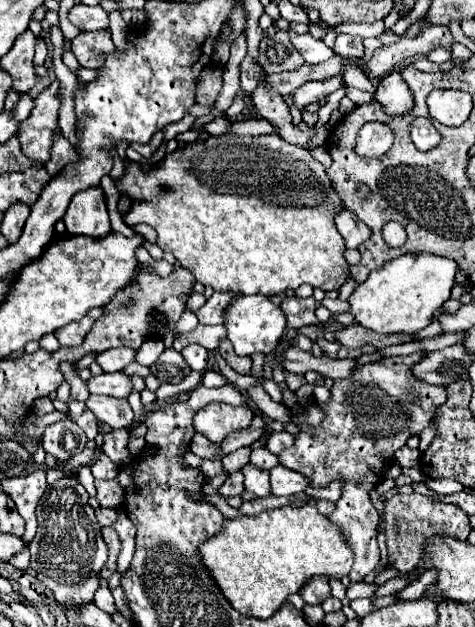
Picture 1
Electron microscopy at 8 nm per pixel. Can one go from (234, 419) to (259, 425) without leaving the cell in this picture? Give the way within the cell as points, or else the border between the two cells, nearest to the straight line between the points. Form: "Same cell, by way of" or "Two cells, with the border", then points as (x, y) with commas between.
Two cells, with the border (218, 445), (221, 445), (223, 443), (223, 440), (226, 440), (230, 435), (234, 434), (236, 431), (243, 431), (244, 429), (249, 428), (254, 416)

